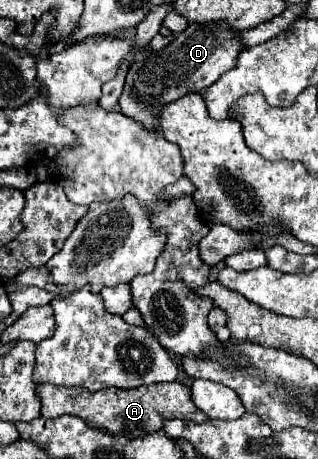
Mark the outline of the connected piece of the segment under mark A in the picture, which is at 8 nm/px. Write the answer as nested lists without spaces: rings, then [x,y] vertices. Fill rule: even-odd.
[[[179,381],[171,383],[153,383],[141,385],[135,389],[101,389],[101,391],[85,391],[85,389],[61,389],[55,385],[39,385],[37,395],[41,399],[41,415],[43,417],[59,417],[59,415],[77,415],[85,419],[87,425],[99,427],[113,435],[127,437],[145,437],[163,427],[165,419],[187,419],[187,421],[205,421],[207,417],[193,405],[191,389]]]

